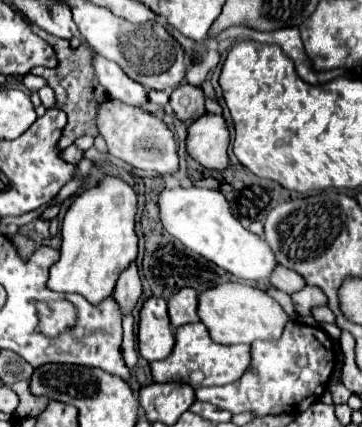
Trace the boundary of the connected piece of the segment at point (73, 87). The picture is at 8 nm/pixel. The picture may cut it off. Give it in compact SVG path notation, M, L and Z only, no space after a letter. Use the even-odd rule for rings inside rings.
M31 26L31 28L43 40L47 40L47 44L53 44L55 54L59 58L59 66L55 70L49 70L49 68L33 68L33 74L37 74L37 76L41 76L41 78L45 78L49 82L49 86L55 92L55 108L59 108L59 110L63 110L67 114L67 126L63 130L61 140L57 142L57 148L59 150L65 150L79 136L85 136L85 134L97 136L99 134L97 132L97 126L95 126L95 118L97 118L95 112L97 112L97 104L107 100L107 92L105 92L105 88L101 88L101 84L97 84L97 78L93 76L93 70L89 68L89 58L87 56L91 56L91 52L85 46L79 46L77 50L71 50L67 40L55 38L51 34L41 34L41 28L35 28L35 26ZM75 54L79 54L79 64L73 64L73 56Z

